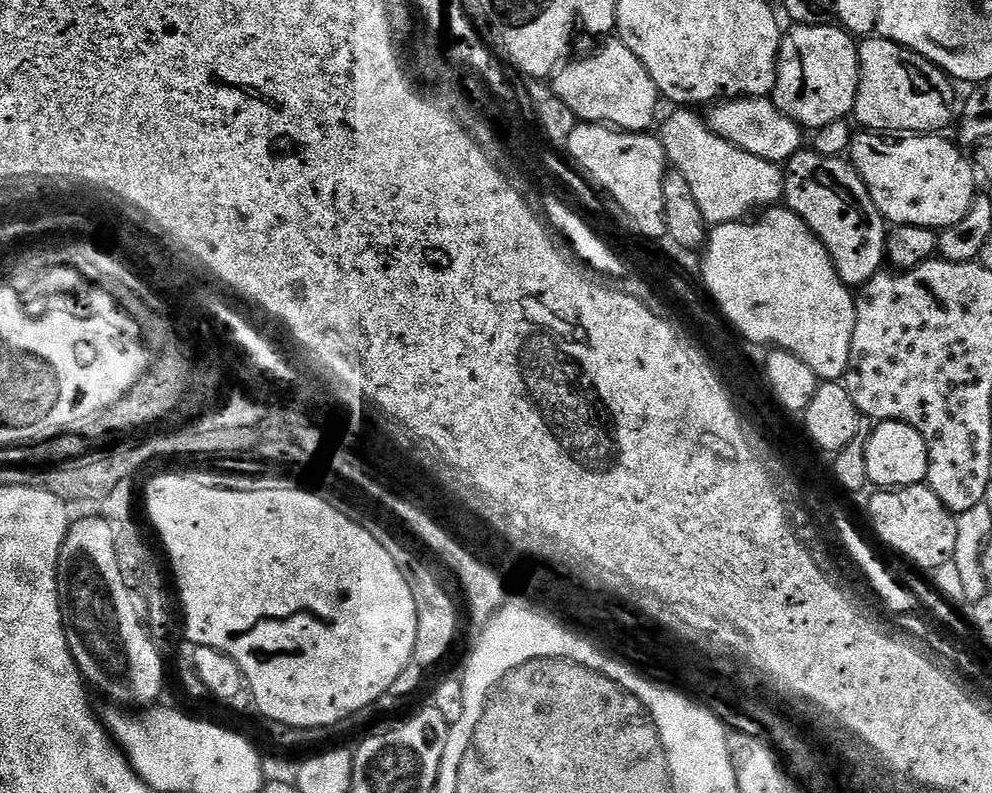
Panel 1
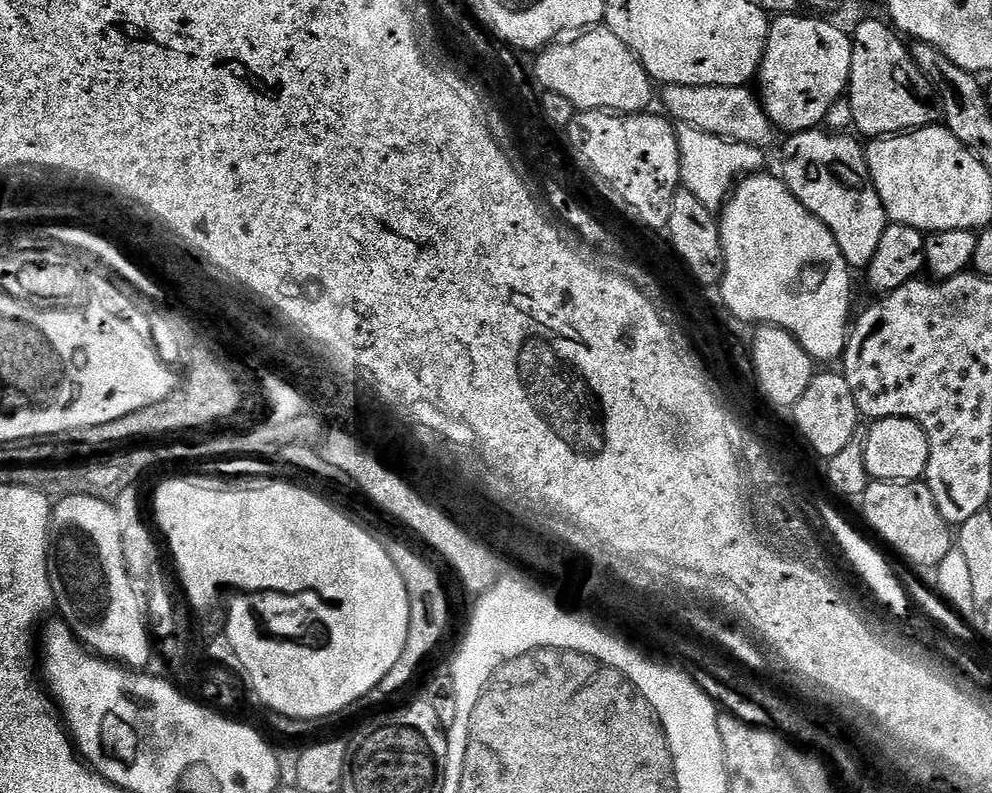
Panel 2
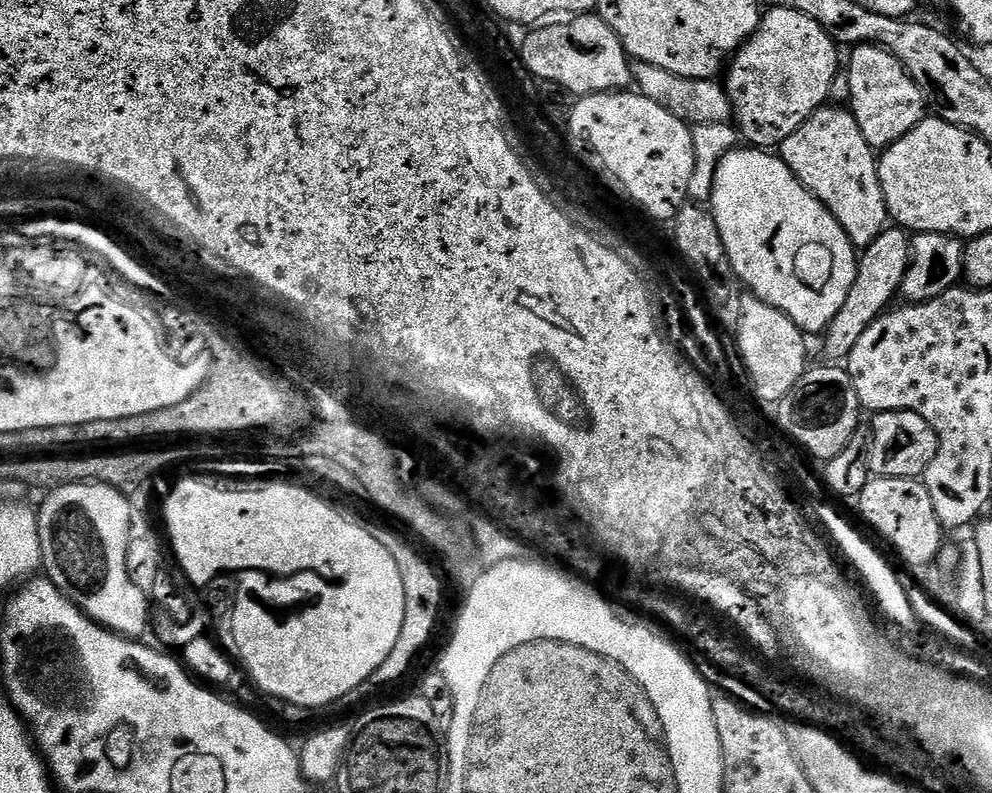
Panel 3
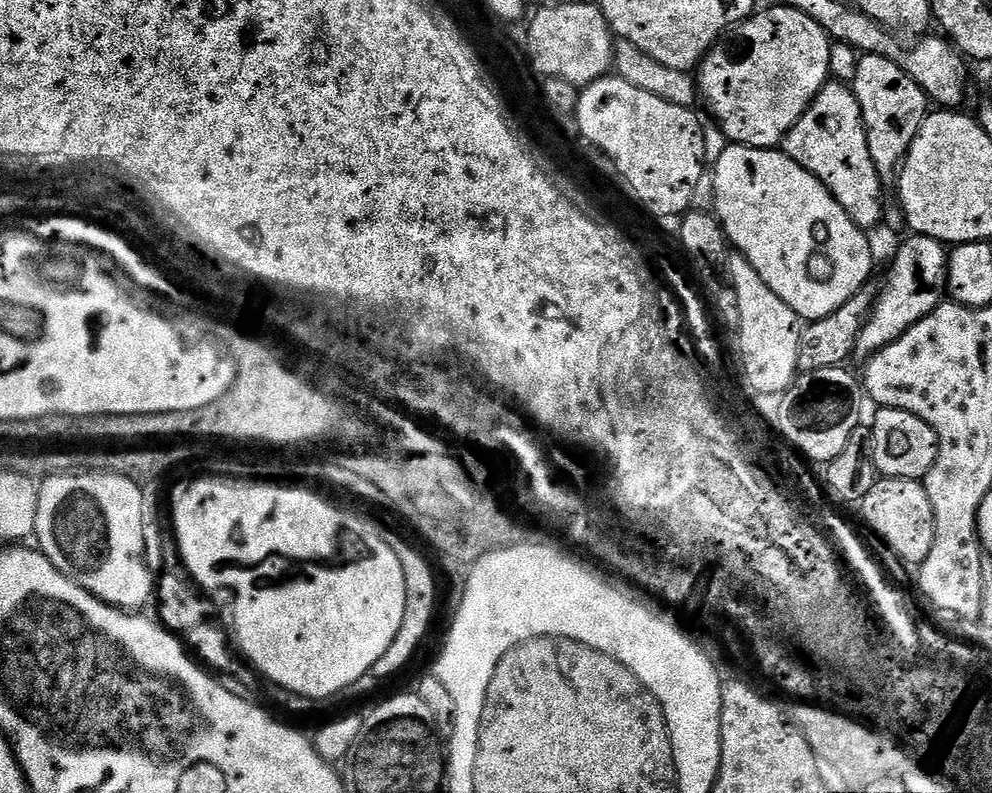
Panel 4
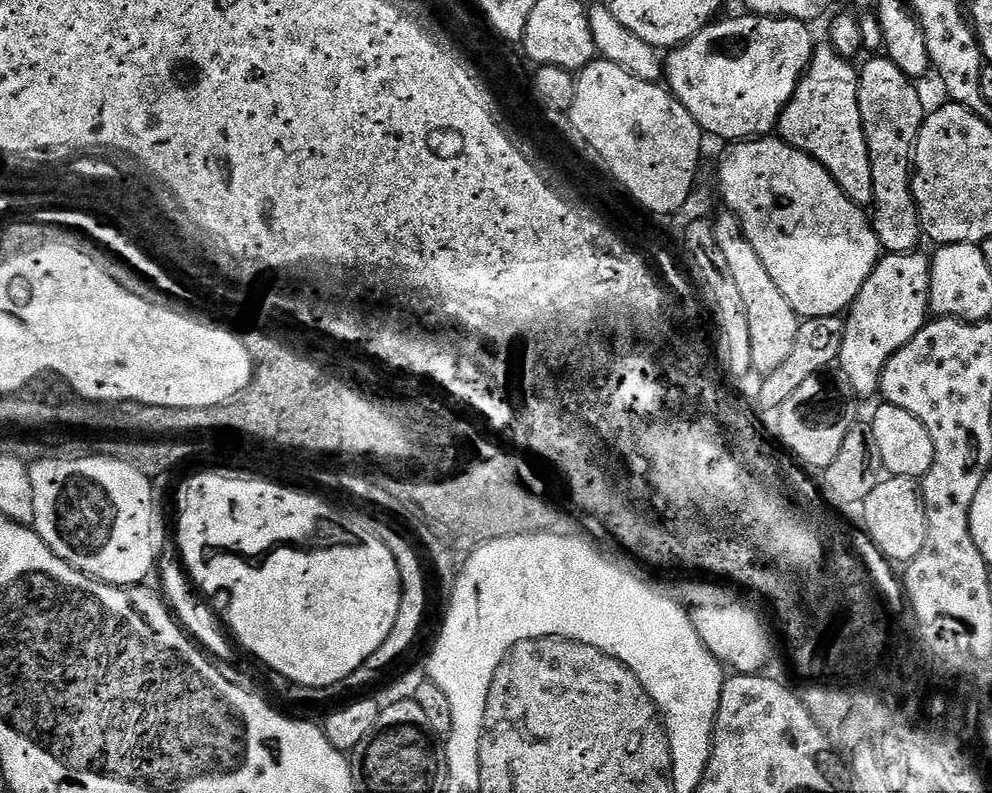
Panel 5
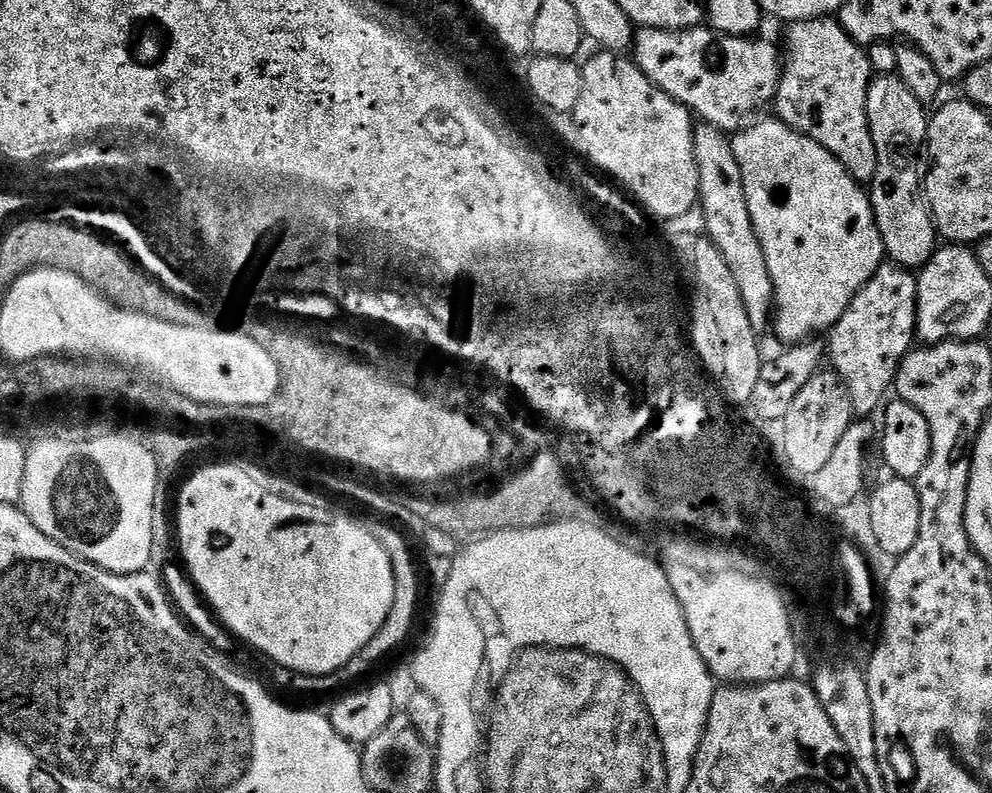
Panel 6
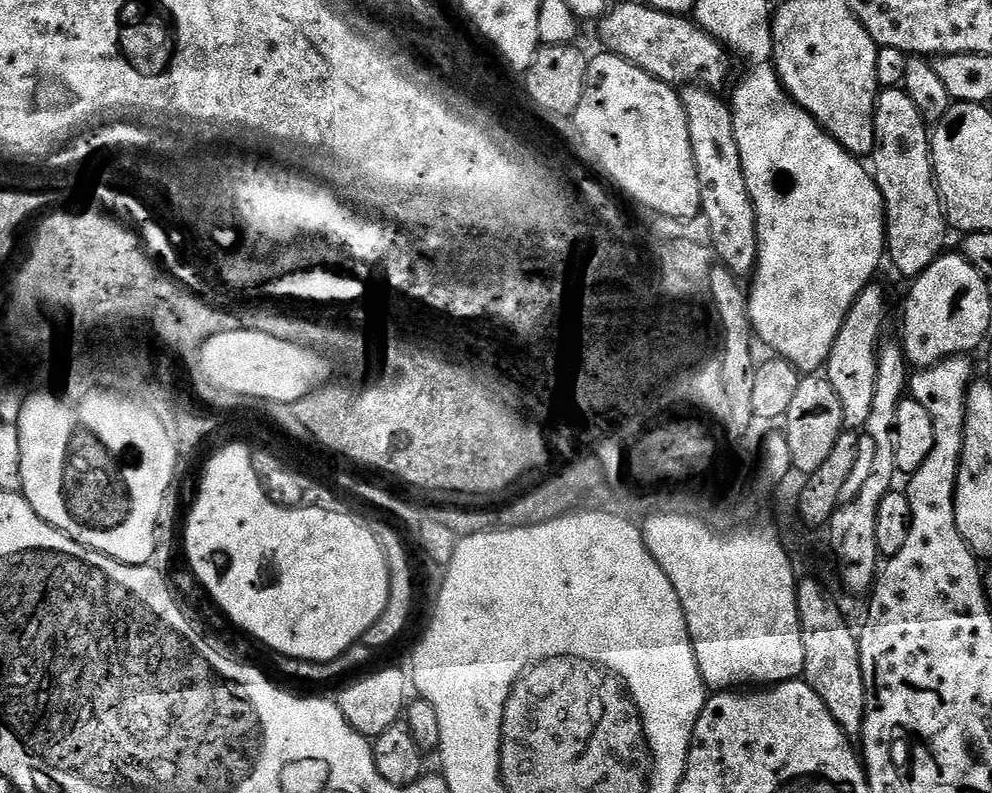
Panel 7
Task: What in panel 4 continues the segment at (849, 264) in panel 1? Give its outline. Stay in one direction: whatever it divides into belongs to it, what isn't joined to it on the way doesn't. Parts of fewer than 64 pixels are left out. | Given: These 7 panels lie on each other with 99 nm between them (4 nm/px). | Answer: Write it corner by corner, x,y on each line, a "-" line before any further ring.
829,82
814,98
798,122
786,134
782,150
798,166
810,170
830,190
830,194
846,210
858,225
872,230
881,223
886,201
878,170
874,170
874,158
870,158
870,146
866,142
866,130
862,122
862,110
851,87
844,82

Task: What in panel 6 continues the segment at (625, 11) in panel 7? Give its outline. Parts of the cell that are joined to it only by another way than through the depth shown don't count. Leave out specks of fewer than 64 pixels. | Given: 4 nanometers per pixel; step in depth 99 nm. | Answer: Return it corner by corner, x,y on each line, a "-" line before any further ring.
708,26
677,32
640,28
634,36
634,63
654,86
683,104
693,117
735,134
757,115
759,108
775,101
776,87
780,85
781,49
768,40
756,39
760,38
725,36

